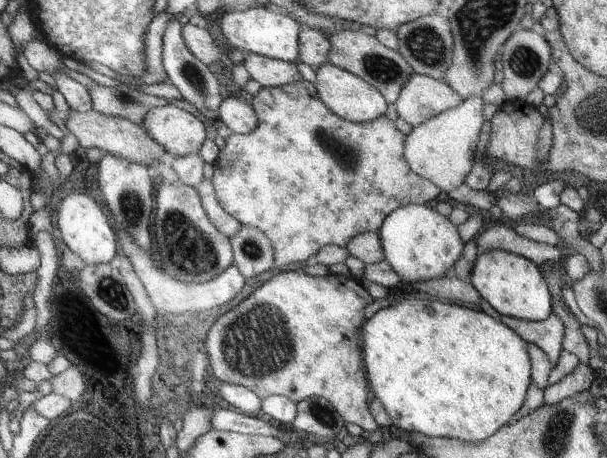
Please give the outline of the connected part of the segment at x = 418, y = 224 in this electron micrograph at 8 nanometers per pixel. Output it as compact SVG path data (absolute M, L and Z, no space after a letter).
M430 204L400 207L384 221L378 233L385 260L406 283L445 277L445 272L459 260L466 244L449 217L439 214Z

